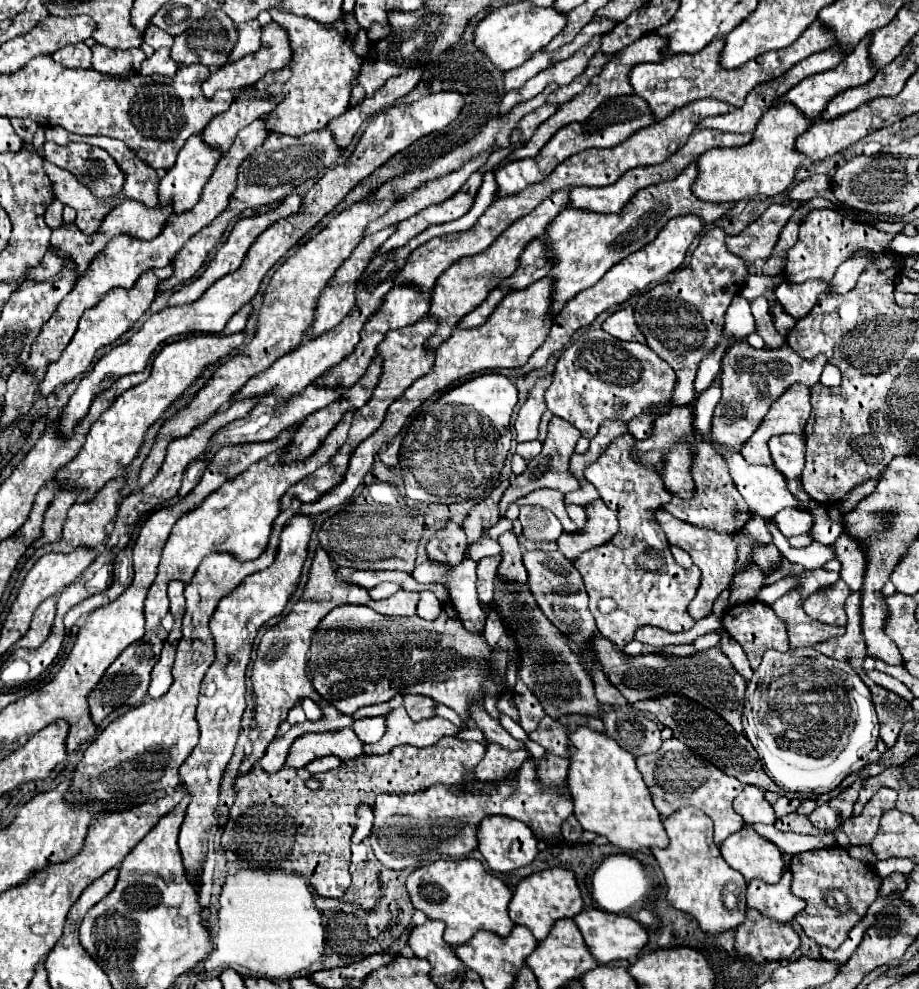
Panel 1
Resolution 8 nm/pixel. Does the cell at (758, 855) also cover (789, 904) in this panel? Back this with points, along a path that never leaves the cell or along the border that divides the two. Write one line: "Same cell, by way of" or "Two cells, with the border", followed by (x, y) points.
Two cells, with the border (747, 883), (755, 879), (762, 880), (766, 884), (778, 883), (782, 877), (784, 866)

